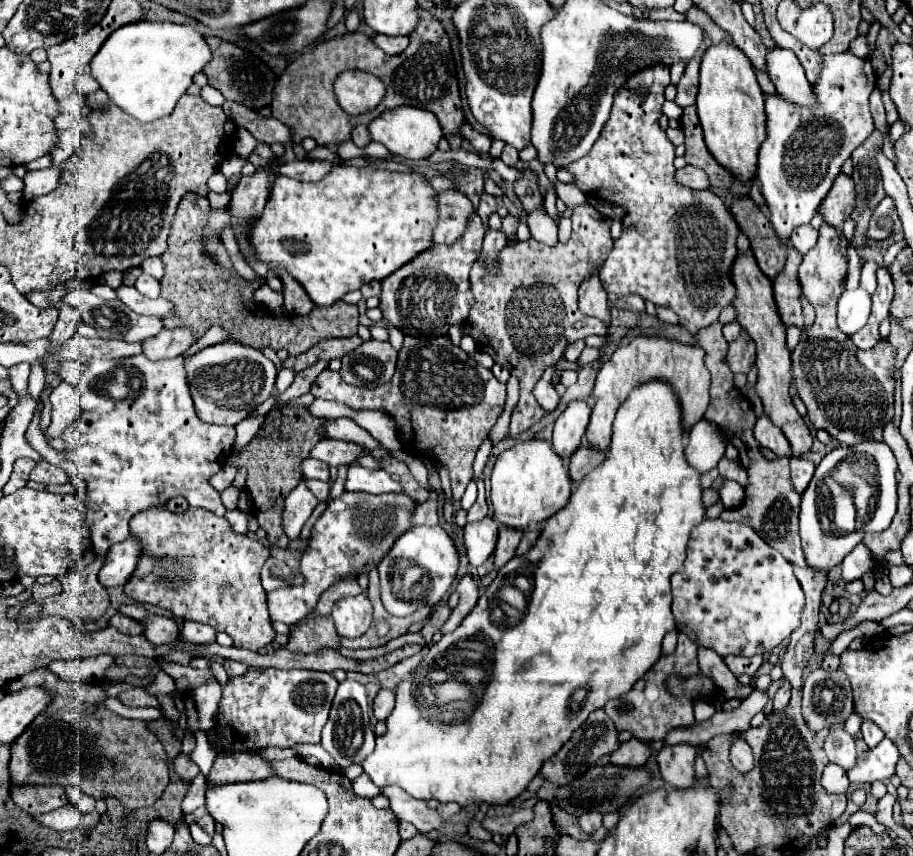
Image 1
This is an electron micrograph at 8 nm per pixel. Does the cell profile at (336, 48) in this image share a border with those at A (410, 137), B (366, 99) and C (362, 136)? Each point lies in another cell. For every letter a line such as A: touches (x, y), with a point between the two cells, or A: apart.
A: touches (414, 106)
B: touches (360, 70)
C: touches (355, 126)

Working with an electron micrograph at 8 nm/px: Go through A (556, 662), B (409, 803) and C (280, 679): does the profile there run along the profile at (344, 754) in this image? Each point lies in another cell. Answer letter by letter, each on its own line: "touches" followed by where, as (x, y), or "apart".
A: touches (372, 751)
B: apart
C: touches (329, 712)

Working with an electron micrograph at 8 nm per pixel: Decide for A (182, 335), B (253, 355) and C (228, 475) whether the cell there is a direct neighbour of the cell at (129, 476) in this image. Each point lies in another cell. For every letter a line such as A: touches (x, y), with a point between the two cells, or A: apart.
A: touches (160, 359)
B: touches (193, 402)
C: touches (212, 477)

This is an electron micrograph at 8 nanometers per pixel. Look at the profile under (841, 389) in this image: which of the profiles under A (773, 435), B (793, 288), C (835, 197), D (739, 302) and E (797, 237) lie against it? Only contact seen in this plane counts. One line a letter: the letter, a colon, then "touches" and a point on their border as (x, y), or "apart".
A: apart
B: touches (798, 277)
C: touches (832, 225)
D: touches (791, 370)
E: touches (814, 245)

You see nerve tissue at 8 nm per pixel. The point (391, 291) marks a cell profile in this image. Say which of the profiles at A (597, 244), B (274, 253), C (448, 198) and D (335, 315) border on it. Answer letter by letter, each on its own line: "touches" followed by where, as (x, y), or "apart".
A: touches (470, 291)
B: touches (407, 263)
C: touches (457, 238)
D: apart

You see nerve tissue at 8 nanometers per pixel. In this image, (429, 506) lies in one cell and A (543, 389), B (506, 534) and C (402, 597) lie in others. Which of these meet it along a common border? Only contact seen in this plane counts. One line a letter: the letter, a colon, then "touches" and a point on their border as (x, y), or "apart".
A: apart
B: apart
C: touches (426, 525)

